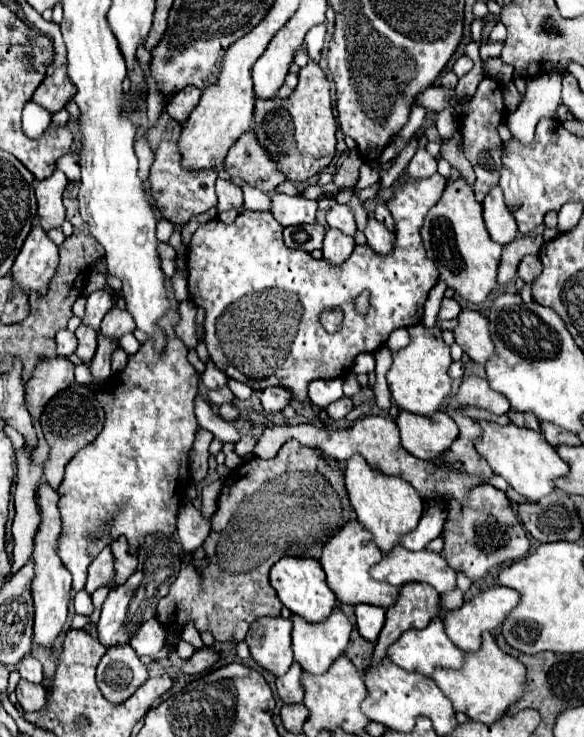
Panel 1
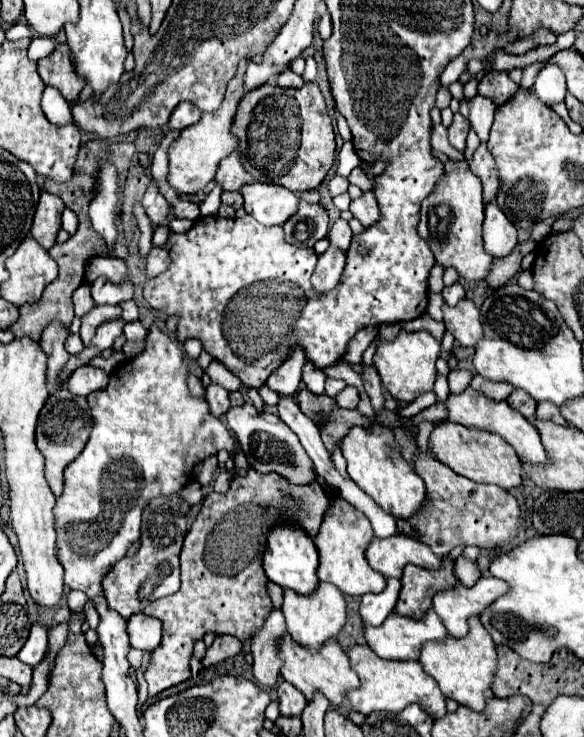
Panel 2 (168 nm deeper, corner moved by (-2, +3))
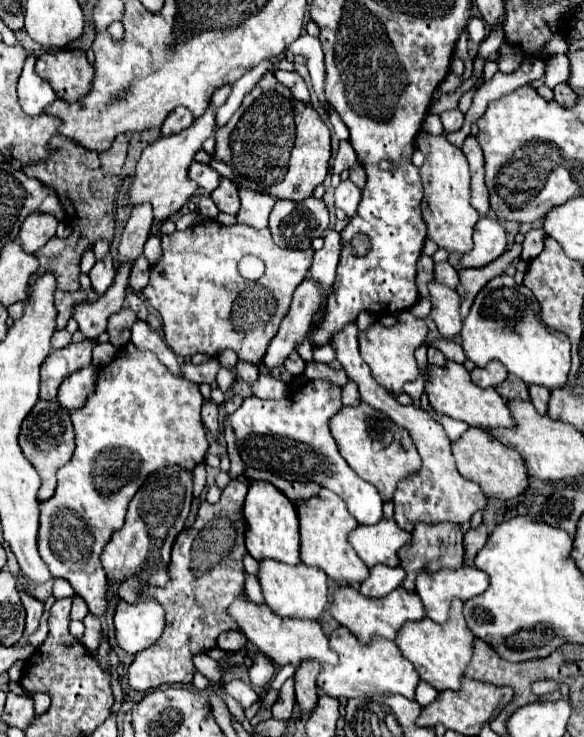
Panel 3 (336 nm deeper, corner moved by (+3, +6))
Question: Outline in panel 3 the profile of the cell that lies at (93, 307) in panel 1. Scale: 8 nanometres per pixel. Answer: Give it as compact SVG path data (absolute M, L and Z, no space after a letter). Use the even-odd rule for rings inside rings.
M107 254L103 260L97 260L97 262L95 262L95 266L93 266L91 272L89 272L89 278L91 278L93 290L95 290L97 294L103 294L103 292L113 284L115 266L113 266L113 260L111 260L109 254Z

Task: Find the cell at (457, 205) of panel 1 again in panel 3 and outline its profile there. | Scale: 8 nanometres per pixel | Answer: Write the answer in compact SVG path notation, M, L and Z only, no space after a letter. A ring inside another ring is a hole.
M423 132L417 140L417 148L425 156L425 165L420 167L419 172L424 188L421 210L423 210L423 218L427 222L427 238L433 240L439 248L445 248L447 252L465 254L473 246L471 236L473 236L473 228L479 220L479 214L469 204L471 176L469 176L467 160L465 160L461 148L453 146L447 140L447 136L443 136L443 134L433 136L433 134Z

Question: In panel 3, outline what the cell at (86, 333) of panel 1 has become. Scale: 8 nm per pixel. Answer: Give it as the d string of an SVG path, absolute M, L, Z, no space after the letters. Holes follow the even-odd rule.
M123 264L117 268L113 284L107 288L107 294L99 296L95 302L83 302L73 308L73 318L79 324L79 330L87 338L97 338L107 328L107 318L123 308L123 300L127 294L131 264Z

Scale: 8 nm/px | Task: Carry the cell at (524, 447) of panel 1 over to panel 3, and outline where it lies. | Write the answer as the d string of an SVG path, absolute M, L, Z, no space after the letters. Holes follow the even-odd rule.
M447 360L445 366L427 364L429 380L425 382L425 392L429 396L429 404L433 410L453 418L463 420L469 426L481 426L481 428L513 428L511 412L505 404L505 400L495 392L495 388L479 388L471 382L469 372L463 364L457 364L453 360Z

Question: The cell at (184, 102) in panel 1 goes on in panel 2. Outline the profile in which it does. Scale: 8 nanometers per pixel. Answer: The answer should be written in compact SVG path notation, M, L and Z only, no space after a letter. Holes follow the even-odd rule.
M182 101L182 103L172 111L168 125L170 125L170 127L178 127L178 131L182 131L184 127L194 125L194 123L200 119L200 115L202 115L202 111L200 111L194 103Z

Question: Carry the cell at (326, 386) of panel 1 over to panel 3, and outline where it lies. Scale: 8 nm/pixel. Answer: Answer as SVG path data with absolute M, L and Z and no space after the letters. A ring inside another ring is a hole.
M291 352L291 354L285 358L283 366L285 366L285 370L287 370L289 374L293 374L293 376L303 374L303 370L305 370L305 362L301 360L301 356L299 356L297 352Z

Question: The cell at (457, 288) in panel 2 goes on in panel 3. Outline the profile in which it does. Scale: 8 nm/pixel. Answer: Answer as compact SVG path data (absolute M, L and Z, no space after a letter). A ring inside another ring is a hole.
M437 262L433 268L433 276L435 276L435 282L441 282L451 288L457 288L459 284L459 274L449 262Z

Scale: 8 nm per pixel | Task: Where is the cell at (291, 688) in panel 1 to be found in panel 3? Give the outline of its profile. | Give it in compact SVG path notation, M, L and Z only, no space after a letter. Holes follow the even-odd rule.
M287 678L285 684L281 686L279 698L273 704L273 718L275 720L289 720L293 716L293 706L295 706L295 692L293 692L293 678Z

